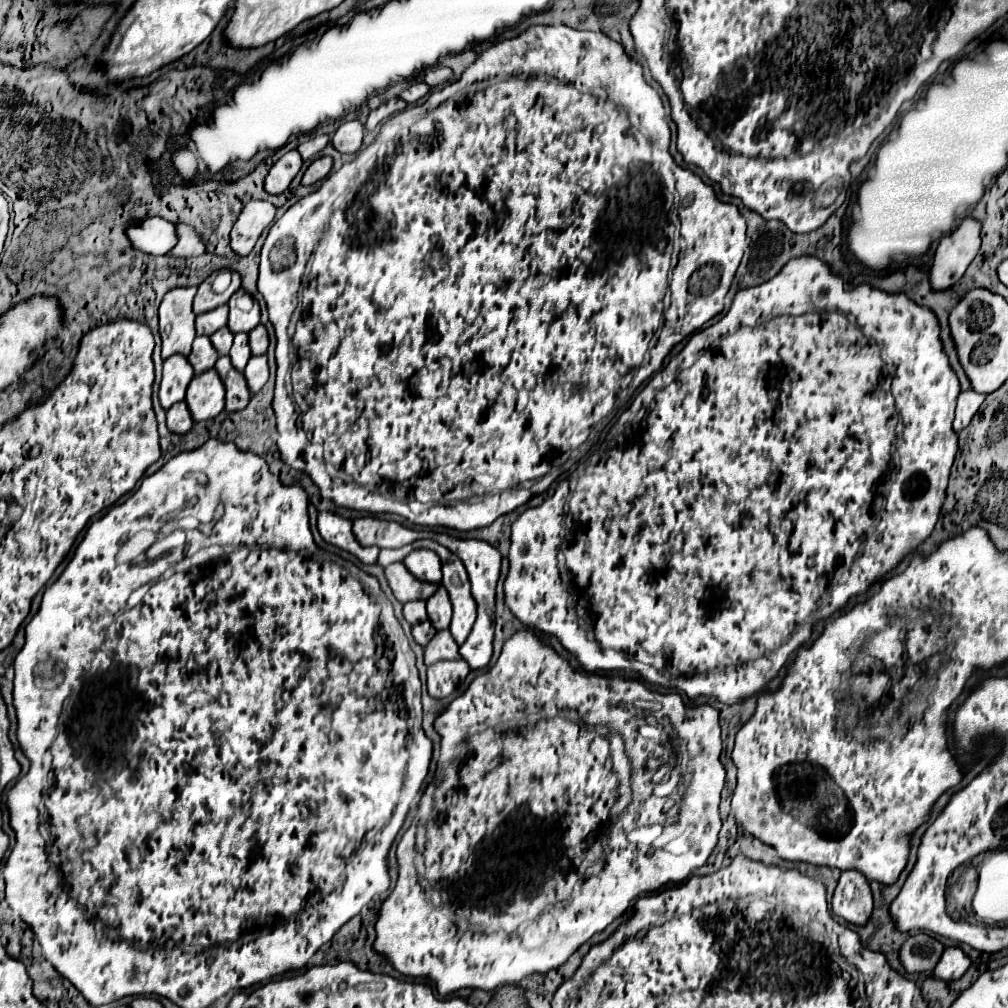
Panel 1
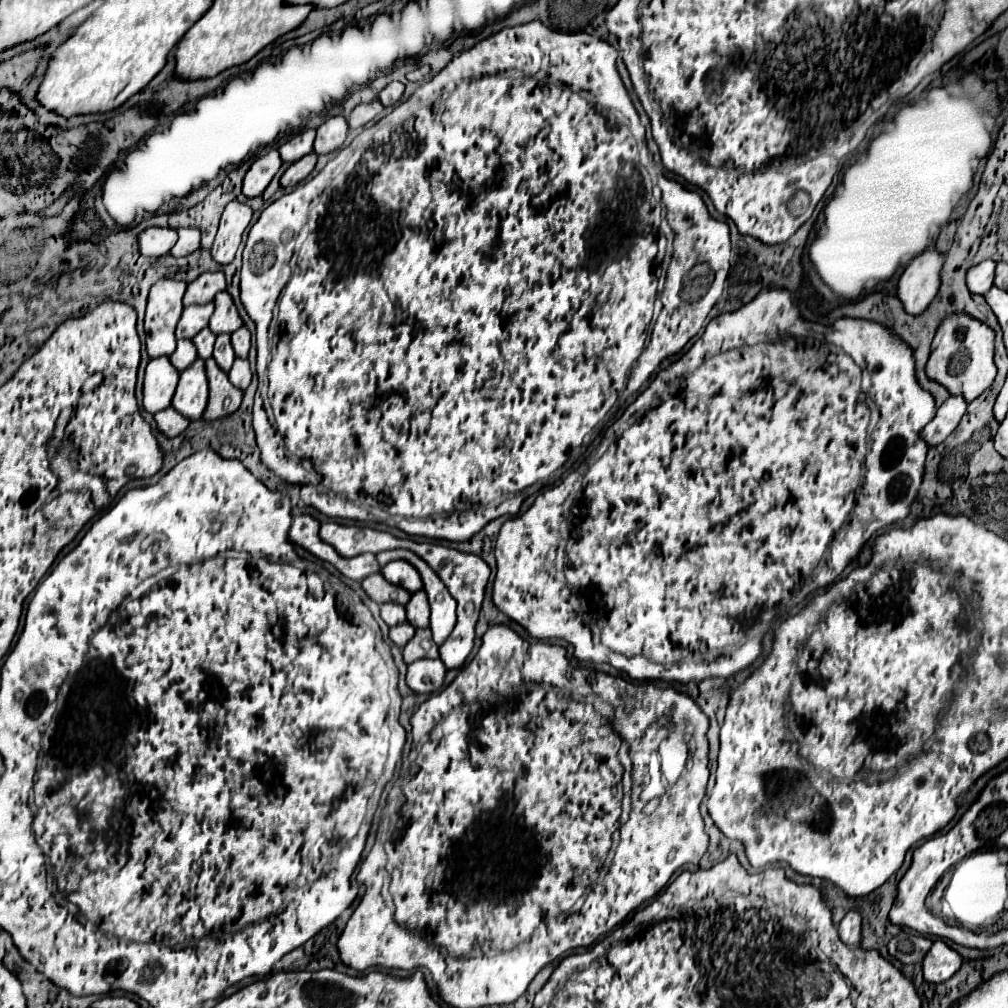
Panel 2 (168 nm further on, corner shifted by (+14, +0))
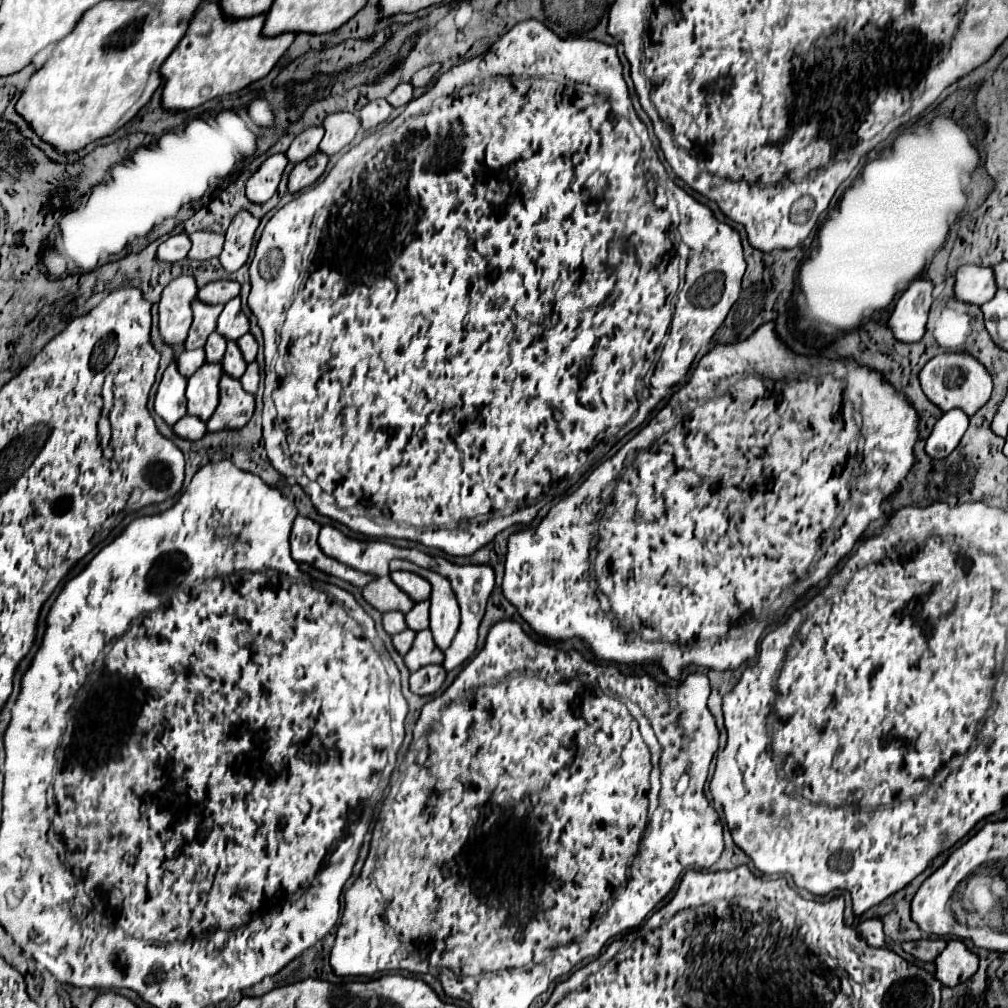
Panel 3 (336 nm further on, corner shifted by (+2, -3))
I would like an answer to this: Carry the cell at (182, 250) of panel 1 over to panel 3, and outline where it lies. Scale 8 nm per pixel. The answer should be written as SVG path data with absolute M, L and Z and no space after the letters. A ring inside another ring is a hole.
M194 232L190 234L192 248L188 258L194 260L210 260L214 256L220 256L222 244L224 244L224 234L218 232Z

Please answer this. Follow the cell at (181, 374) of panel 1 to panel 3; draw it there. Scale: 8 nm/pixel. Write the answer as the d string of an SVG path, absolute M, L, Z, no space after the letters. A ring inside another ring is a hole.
M170 364L162 376L156 392L154 410L168 424L174 426L182 416L186 416L186 378L178 372L176 364Z

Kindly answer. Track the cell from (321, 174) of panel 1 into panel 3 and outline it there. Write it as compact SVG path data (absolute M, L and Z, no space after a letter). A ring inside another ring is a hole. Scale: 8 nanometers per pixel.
M322 152L318 154L318 164L314 168L310 168L306 162L294 164L294 168L290 172L290 178L288 178L288 192L294 194L294 192L298 192L302 188L312 186L322 176L326 164L328 164L328 156L322 154Z

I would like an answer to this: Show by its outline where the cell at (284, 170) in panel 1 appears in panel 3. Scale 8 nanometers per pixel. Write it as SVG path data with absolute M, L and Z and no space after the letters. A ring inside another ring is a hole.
M274 154L270 156L246 182L246 196L248 200L262 204L272 198L272 194L278 188L280 176L288 164L288 158L284 154Z

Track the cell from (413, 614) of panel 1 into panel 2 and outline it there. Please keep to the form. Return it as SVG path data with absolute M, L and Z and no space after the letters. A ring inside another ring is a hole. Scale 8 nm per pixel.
M386 603L380 607L380 615L386 621L388 627L394 627L398 623L406 623L406 609L398 603Z

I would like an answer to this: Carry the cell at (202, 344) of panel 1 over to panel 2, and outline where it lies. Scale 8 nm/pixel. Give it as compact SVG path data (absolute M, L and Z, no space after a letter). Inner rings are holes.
M180 339L178 349L170 355L170 361L178 371L184 371L186 367L190 367L196 359L198 359L198 353L196 353L196 347L190 339Z

